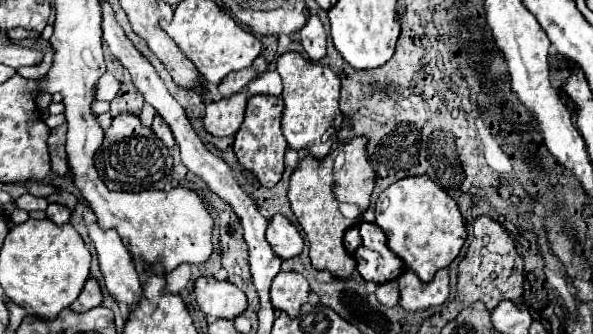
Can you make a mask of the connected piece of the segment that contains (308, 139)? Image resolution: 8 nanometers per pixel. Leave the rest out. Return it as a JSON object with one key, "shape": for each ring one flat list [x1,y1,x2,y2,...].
{"shape":[[286,52,276,62,278,74,284,82,284,112,282,112,282,132,294,150,304,150,316,158,324,158,334,146,334,138,342,126,344,114,338,108,340,78,328,66,304,60,298,52]]}

